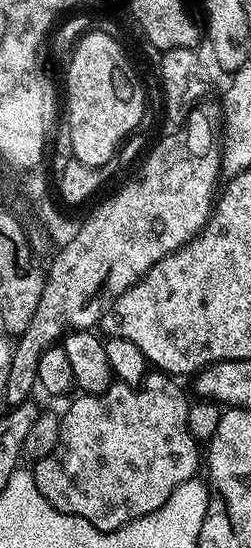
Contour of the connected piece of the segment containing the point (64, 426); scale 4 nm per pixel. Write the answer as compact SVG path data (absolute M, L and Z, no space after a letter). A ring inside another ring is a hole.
M152 370L145 375L139 386L113 382L105 392L100 392L97 396L89 396L87 394L77 395L77 400L65 412L62 412L60 416L58 446L54 446L54 450L50 450L50 454L46 458L35 461L34 467L31 469L32 477L41 494L58 511L82 518L103 532L113 532L113 530L120 528L123 524L128 524L132 520L142 518L146 514L150 514L163 506L166 498L170 498L170 494L174 494L174 490L178 490L178 486L182 486L182 482L191 480L197 475L196 467L199 464L201 467L202 464L201 449L200 452L196 449L199 448L198 441L190 434L190 426L188 425L188 405L190 400L189 397L184 397L183 390L175 383L179 384L171 375L161 374L159 371Z

